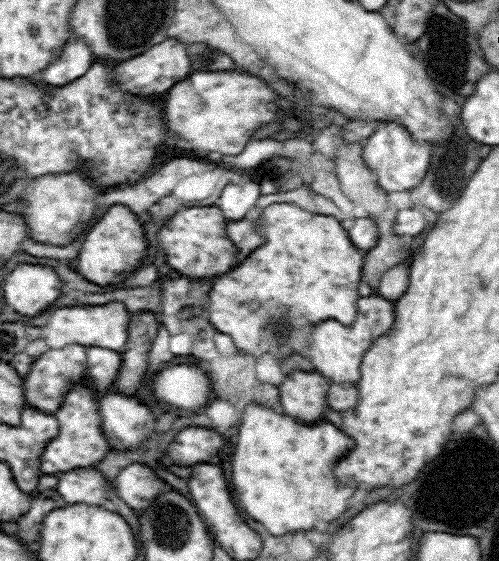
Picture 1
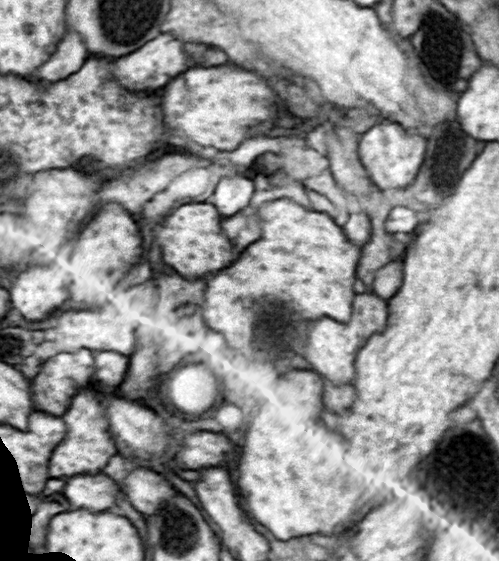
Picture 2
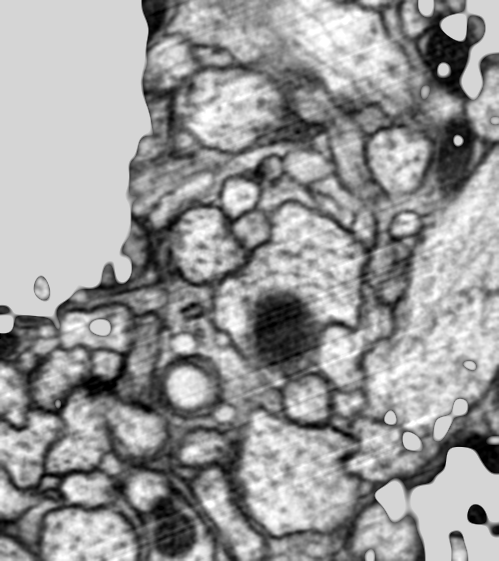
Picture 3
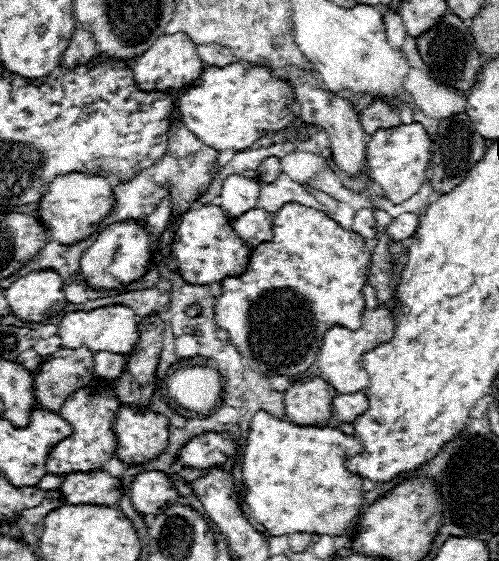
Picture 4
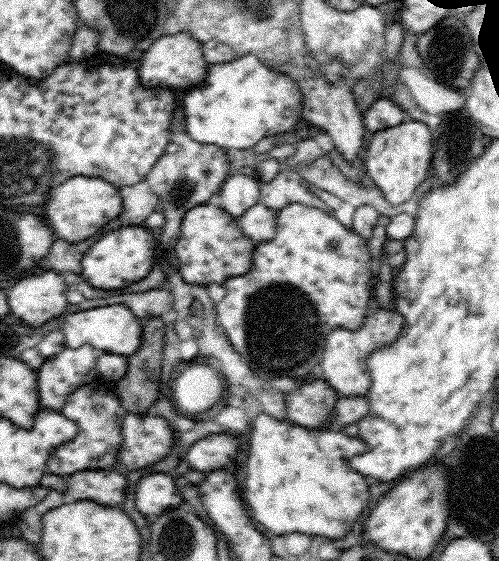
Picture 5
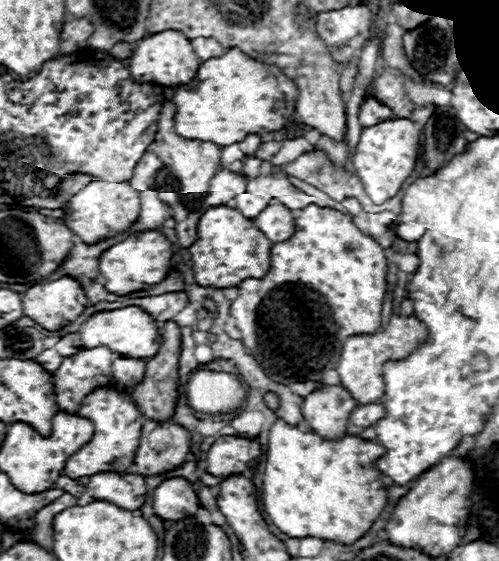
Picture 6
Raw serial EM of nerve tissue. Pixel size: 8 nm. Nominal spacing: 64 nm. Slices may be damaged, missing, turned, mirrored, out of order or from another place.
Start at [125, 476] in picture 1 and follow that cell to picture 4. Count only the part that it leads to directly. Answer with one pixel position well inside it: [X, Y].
[150, 493]

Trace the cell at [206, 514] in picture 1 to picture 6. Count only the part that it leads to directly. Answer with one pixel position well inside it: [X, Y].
[264, 553]

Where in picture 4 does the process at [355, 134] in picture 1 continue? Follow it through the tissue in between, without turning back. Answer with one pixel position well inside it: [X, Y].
[379, 115]

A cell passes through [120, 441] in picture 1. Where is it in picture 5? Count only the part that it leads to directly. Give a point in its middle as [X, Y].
[147, 438]

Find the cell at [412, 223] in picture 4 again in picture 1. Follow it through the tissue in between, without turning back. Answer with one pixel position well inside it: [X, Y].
[411, 223]

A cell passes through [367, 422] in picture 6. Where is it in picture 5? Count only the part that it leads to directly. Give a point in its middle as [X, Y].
[347, 411]

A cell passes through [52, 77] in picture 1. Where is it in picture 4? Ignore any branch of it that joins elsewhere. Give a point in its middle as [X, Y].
[82, 48]

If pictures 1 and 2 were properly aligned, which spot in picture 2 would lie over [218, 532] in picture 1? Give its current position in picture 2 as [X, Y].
[224, 535]

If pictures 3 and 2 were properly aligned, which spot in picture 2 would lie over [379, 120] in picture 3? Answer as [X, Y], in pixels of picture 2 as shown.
[373, 117]

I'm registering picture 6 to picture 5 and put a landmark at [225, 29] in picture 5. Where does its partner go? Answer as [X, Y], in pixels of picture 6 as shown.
[211, 27]

